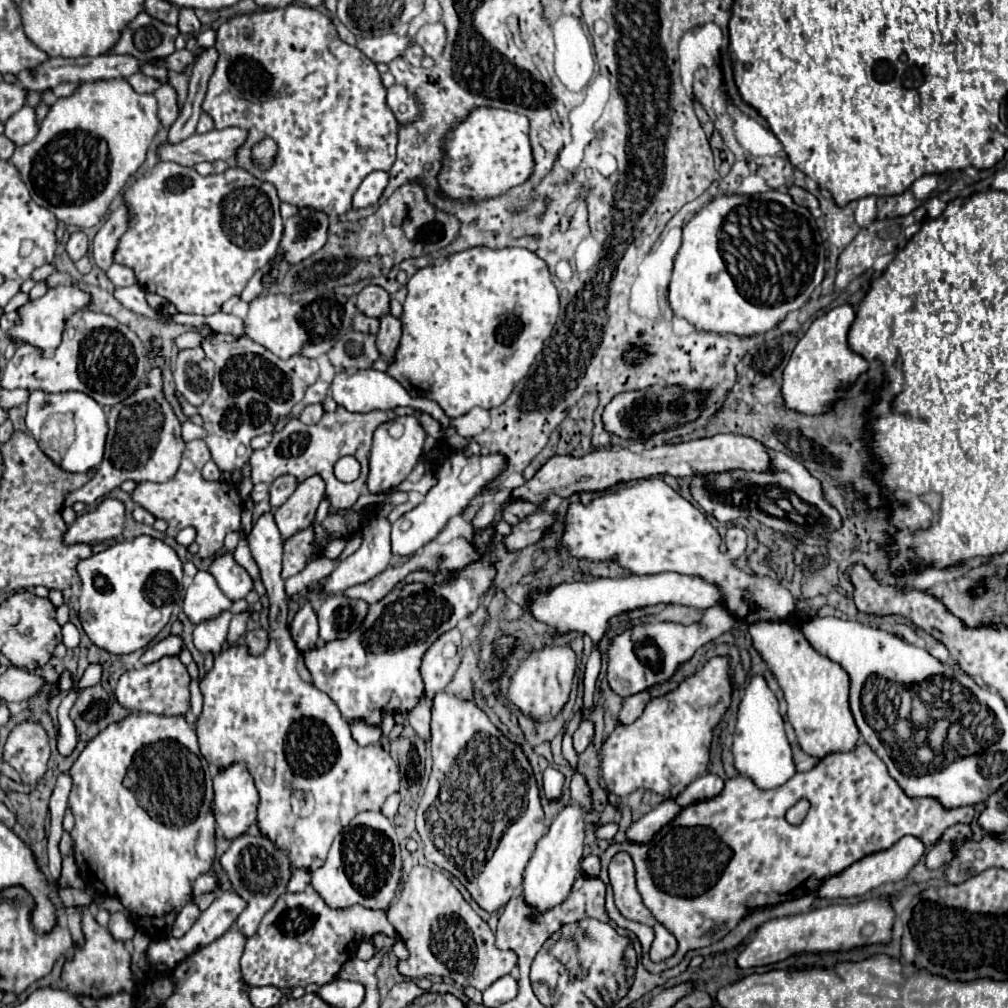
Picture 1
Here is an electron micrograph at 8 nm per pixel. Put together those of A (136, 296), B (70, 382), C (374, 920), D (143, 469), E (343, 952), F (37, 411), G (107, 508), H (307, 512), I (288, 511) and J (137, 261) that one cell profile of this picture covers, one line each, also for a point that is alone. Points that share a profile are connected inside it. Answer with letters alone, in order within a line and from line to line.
A
B
C E
D
F
G
H I
J

